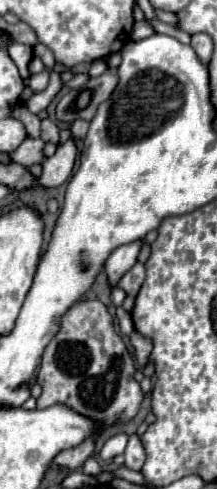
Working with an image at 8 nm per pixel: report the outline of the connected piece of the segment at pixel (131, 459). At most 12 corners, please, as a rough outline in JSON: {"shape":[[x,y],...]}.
{"shape":[[129,437],[125,455],[127,469],[141,471],[145,463],[141,439]]}

